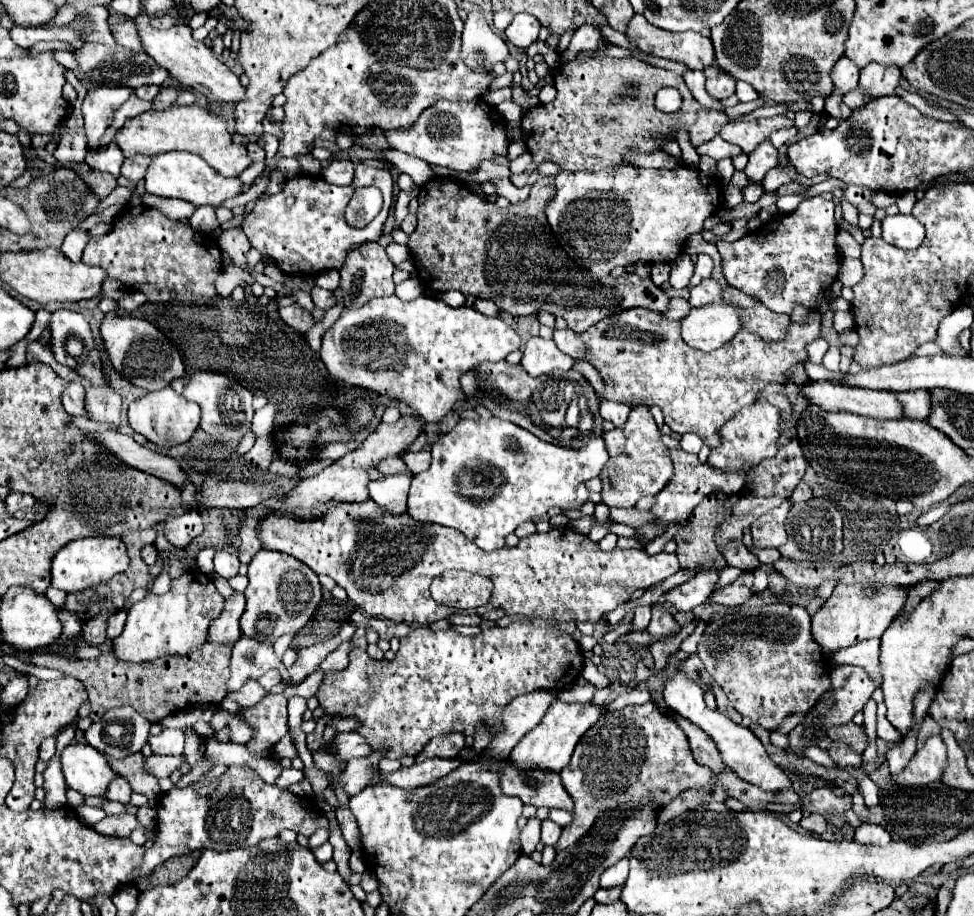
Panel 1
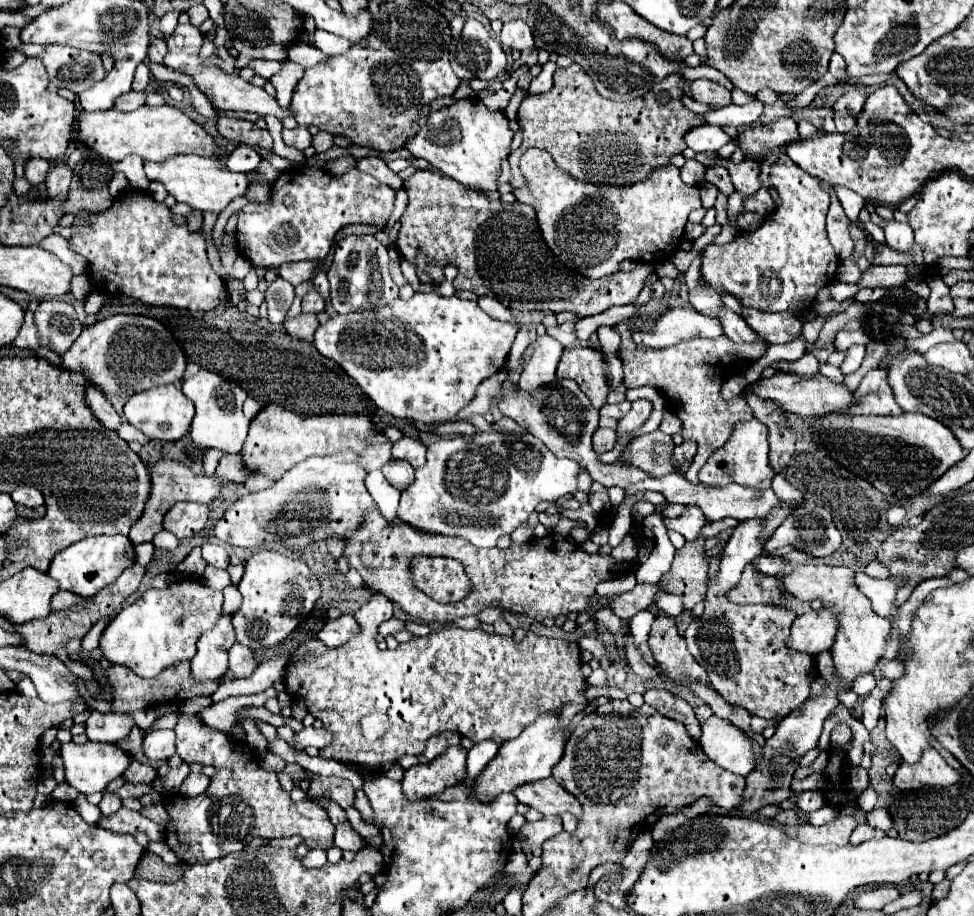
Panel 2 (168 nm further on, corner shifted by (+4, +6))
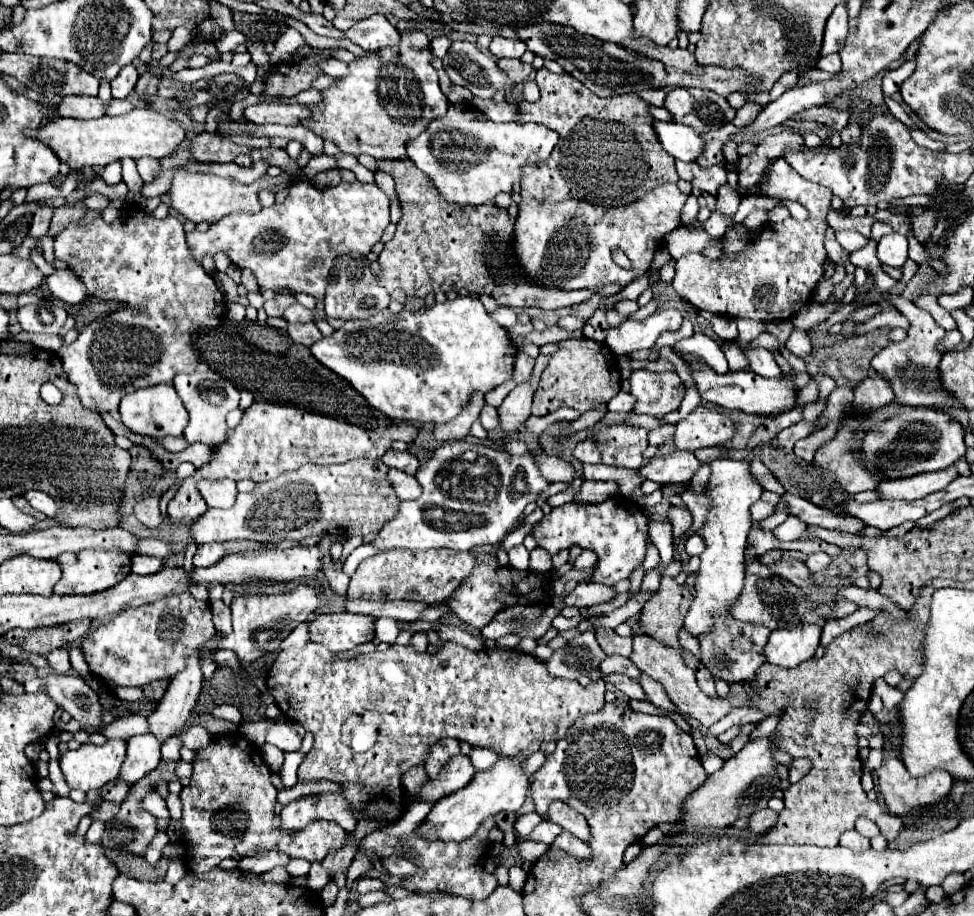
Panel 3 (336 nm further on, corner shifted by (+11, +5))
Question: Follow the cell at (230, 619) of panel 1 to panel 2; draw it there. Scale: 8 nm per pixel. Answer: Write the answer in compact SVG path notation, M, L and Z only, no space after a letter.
M223 616L213 630L197 642L197 654L191 660L191 674L197 682L221 678L227 670L227 650L235 644L231 616Z

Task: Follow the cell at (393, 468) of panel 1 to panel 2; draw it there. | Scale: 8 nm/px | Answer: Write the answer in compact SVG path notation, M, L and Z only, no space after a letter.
M391 460L387 466L381 468L385 478L397 488L397 490L405 490L405 486L409 486L409 482L413 482L415 478L415 470L413 466L409 466L409 462L405 460Z

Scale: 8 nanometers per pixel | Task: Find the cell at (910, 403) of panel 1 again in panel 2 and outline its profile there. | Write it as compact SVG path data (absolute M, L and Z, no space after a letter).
M875 368L867 372L859 388L853 392L851 406L845 408L845 414L881 414L881 416L899 416L903 410L893 398L893 392L887 382L887 370Z

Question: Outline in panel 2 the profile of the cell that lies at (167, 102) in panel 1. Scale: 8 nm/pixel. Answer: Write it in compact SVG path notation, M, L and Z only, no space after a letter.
M129 92L123 94L123 98L117 98L117 104L113 104L115 110L135 110L145 104L145 92Z

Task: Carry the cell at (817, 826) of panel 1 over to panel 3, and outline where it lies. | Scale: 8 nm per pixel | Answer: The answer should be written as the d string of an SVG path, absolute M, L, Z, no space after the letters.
M762 809L762 811L756 811L752 817L750 817L750 829L754 833L766 833L770 831L774 825L778 823L778 813L772 811L772 809Z

